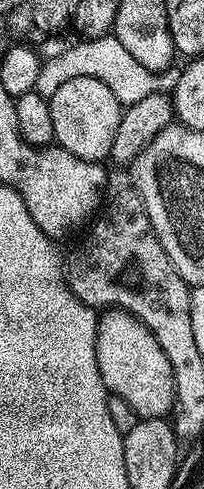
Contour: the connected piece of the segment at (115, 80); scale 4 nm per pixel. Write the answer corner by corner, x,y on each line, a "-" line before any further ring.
113,34
105,35
102,38
81,40
78,43
78,45
70,47
41,62
35,90
41,96
44,96
45,99
49,100
65,82
72,81
73,78
94,77
96,81
101,81
104,85
108,85
119,103
127,107
136,101
140,101
143,97
148,97
149,93
160,88
163,92
171,92
181,75
179,68
166,68
165,71
161,72
160,79
162,79
162,84
160,84
158,81
159,76
140,65

